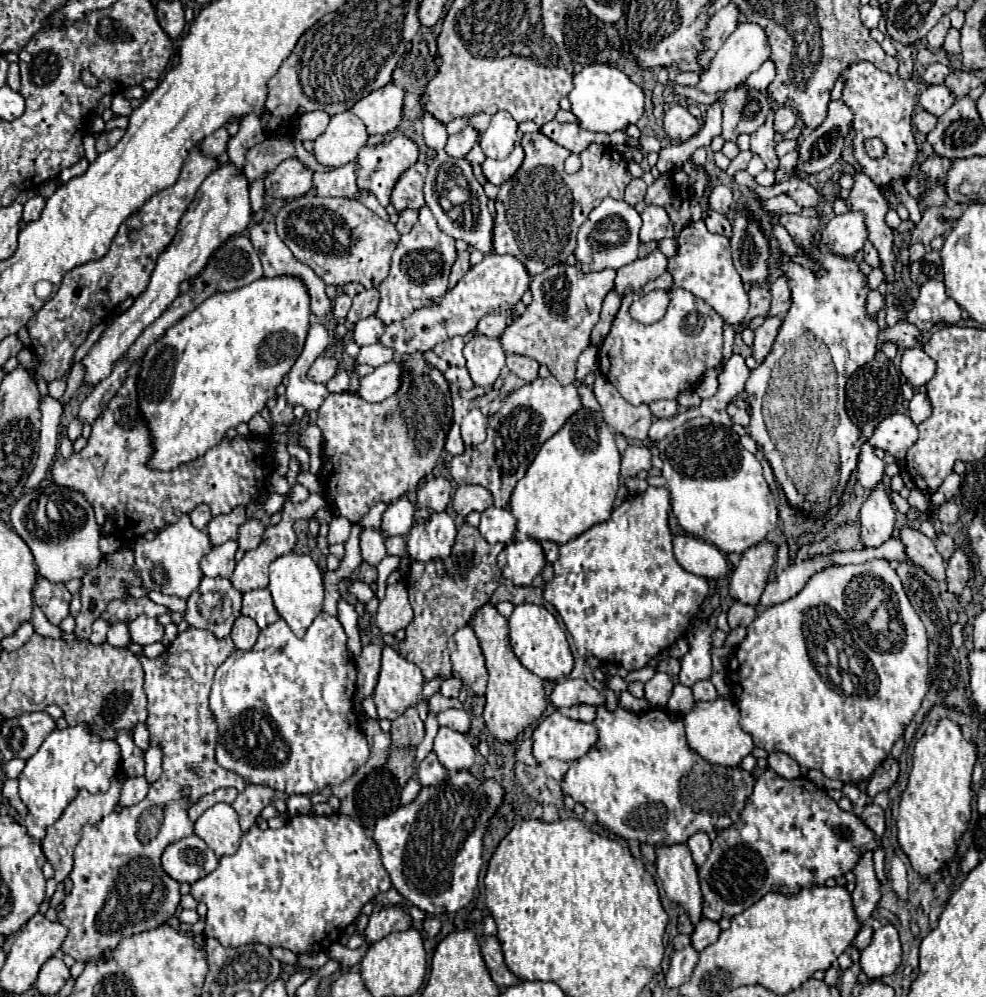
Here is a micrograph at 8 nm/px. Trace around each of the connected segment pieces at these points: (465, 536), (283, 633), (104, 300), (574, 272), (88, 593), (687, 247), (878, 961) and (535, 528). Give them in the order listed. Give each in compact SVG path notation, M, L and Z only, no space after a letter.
M463 522L457 530L455 544L447 558L411 562L409 574L403 580L409 592L409 602L413 606L415 618L405 628L405 640L399 644L397 652L405 660L419 666L425 684L437 676L451 676L447 640L457 628L473 620L475 612L489 602L491 594L501 584L501 570L497 566L497 556L501 550L501 544L489 544L475 526Z
M321 612L301 640L285 620L277 620L261 630L251 650L233 650L215 672L209 698L209 710L217 722L215 758L219 766L239 774L247 784L263 784L287 796L313 794L351 778L369 760L369 746L353 712L355 662L345 642L341 622Z
M195 146L183 164L179 180L173 186L151 196L135 214L131 214L121 224L119 232L111 242L109 252L103 258L81 264L63 276L57 294L27 324L33 340L33 354L41 360L41 366L35 370L39 376L43 376L47 382L61 378L69 370L71 358L77 346L87 338L89 330L99 324L107 316L107 312L111 312L123 300L137 298L145 290L157 256L165 250L165 244L173 240L177 224L193 202L197 188L219 166L221 162L217 158L205 156L201 148Z
M565 262L549 266L543 274L533 276L533 302L501 334L499 340L503 350L509 354L535 358L539 364L545 364L563 386L573 384L575 362L579 354L589 346L589 334L599 320L605 296L613 290L613 280L613 268L605 268L601 272L581 272L579 264Z
M123 548L117 550L115 554L103 556L101 564L93 570L89 570L83 576L83 588L81 588L81 610L75 616L75 638L77 640L87 640L89 632L91 632L91 624L101 616L101 612L105 610L105 604L109 600L113 600L113 596L127 596L127 590L123 588L125 584L133 584L133 586L141 586L141 576L139 570L133 562L133 552Z
M699 220L699 222L691 222L677 236L677 244L679 244L677 254L669 258L669 264L667 264L667 270L671 272L675 286L685 288L697 298L705 300L731 326L739 326L749 308L749 300L747 300L741 276L733 268L733 260L729 252L729 238L709 232L705 222Z
M885 924L883 928L873 932L871 944L861 952L859 964L861 964L861 970L869 976L869 980L889 976L899 968L901 944L893 924Z
M587 408L577 410L563 428L551 436L535 456L533 464L525 472L525 476L517 482L511 494L511 514L517 518L517 538L533 538L533 540L551 540L557 544L565 544L577 538L585 528L607 520L613 510L613 502L619 488L619 464L621 454L615 444L613 430L605 424L601 412L593 412Z

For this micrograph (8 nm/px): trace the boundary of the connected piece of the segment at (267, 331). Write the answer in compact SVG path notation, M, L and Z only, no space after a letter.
M259 278L243 288L207 298L155 340L143 356L137 380L141 412L149 420L155 446L149 466L157 470L173 470L179 464L191 462L217 446L229 428L249 422L253 414L261 412L301 354L309 330L309 316L309 292L301 278Z

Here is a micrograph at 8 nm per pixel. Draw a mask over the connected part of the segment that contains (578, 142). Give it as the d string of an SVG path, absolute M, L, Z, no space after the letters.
M551 120L541 126L541 132L553 140L555 144L571 150L573 154L583 152L589 144L605 144L605 146L616 146L628 144L628 135L625 131L613 132L613 134L585 132L577 124L561 124L557 120Z

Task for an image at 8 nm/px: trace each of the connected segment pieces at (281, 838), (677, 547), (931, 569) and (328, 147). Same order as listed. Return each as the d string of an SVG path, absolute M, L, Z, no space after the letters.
M293 816L283 828L269 828L257 838L255 842L247 842L243 836L233 856L221 856L215 872L191 884L191 896L209 908L203 934L217 938L223 946L237 948L259 942L267 948L287 948L293 954L327 952L357 918L359 910L389 890L391 880L381 864L375 840L351 816Z
M687 534L675 536L673 550L679 566L691 574L703 576L707 580L717 580L725 578L729 572L729 564L723 552L701 538Z
M905 526L901 530L901 542L905 544L905 552L913 560L915 566L923 568L937 582L945 582L947 580L945 562L939 556L939 552L935 550L933 540L929 540L919 530L915 530L911 526Z
M341 112L331 118L327 130L315 140L315 158L325 166L343 166L355 162L359 150L367 144L365 124L353 112Z

